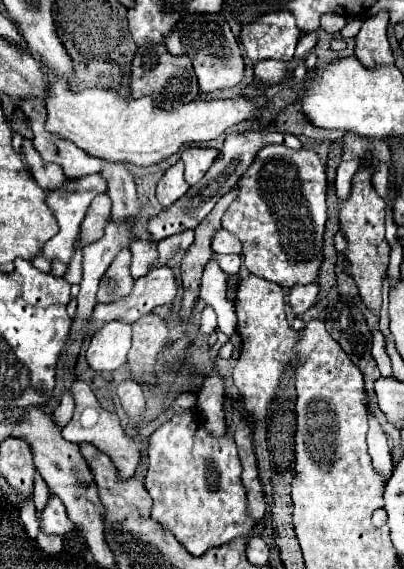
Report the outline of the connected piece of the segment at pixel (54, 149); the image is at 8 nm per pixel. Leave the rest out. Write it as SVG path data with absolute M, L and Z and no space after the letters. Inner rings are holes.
M25 102L23 112L31 120L31 130L33 130L33 144L39 150L41 158L45 162L55 162L63 168L67 178L81 178L87 174L97 174L101 170L101 160L91 158L89 154L83 154L77 146L71 146L71 142L59 142L59 138L51 138L47 134L45 122L47 114L41 110L37 102Z

